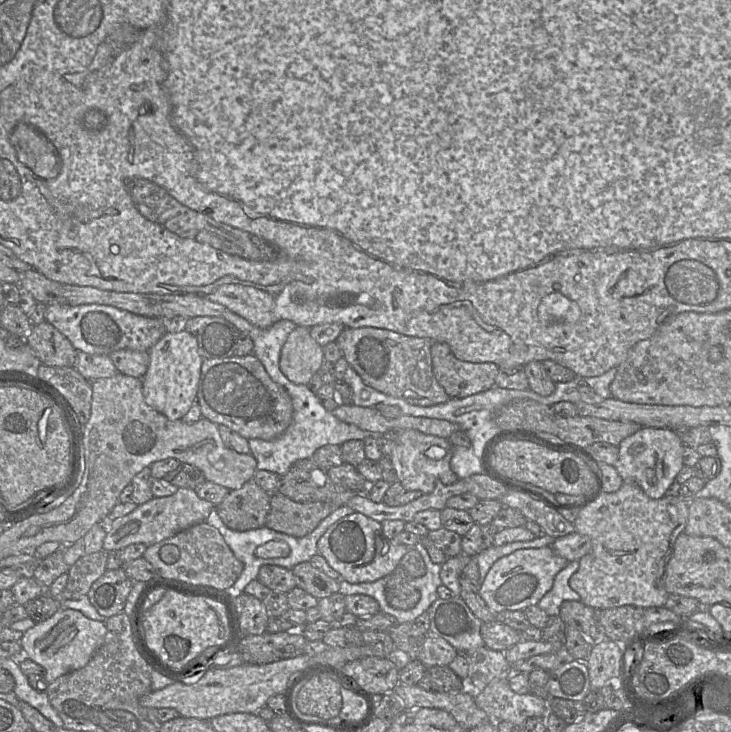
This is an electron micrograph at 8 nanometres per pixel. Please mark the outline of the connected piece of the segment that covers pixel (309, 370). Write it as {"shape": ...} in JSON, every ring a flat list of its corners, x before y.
{"shape":[[297,326,282,347,279,366,291,382,308,385,324,362,323,347,312,338,310,329]]}

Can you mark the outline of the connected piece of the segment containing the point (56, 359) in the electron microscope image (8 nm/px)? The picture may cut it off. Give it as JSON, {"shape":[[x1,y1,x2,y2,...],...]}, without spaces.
{"shape":[[48,322,33,325,25,338,42,364,51,367,73,367,77,350,59,330]]}

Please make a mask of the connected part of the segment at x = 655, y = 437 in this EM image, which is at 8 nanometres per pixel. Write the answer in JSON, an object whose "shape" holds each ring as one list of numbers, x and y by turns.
{"shape":[[641,427,618,445,619,455,614,467,624,482,635,483,652,499,665,496,683,467,683,442,669,428]]}

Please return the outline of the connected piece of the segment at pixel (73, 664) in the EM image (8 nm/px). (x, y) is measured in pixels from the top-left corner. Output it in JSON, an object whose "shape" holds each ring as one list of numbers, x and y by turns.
{"shape":[[59,608,50,618,23,633,19,643,23,655,44,669,44,677,50,684,60,676,87,665,102,646,105,635,103,622,89,619,77,610]]}

